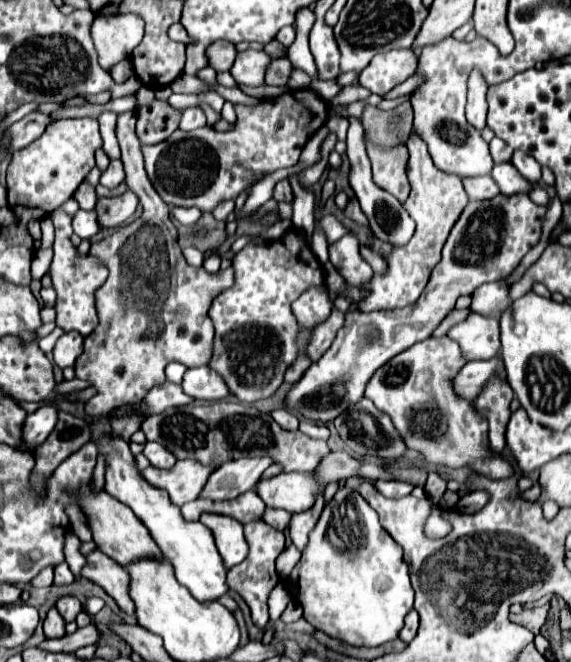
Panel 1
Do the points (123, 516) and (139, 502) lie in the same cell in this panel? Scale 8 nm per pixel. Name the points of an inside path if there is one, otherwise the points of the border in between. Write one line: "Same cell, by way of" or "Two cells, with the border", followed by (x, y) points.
Two cells, with the border (104, 490), (133, 510), (133, 513), (147, 527), (152, 540), (159, 546), (160, 552), (163, 552), (165, 560)

